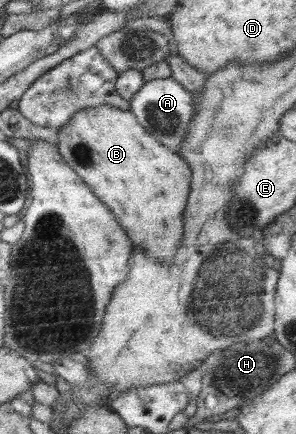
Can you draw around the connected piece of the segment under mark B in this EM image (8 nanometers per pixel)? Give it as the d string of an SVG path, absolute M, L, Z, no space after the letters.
M110 104L78 111L72 123L56 131L63 159L114 211L121 226L130 231L130 239L140 239L136 247L171 264L182 237L182 209L190 185L189 164L150 135L134 112Z

